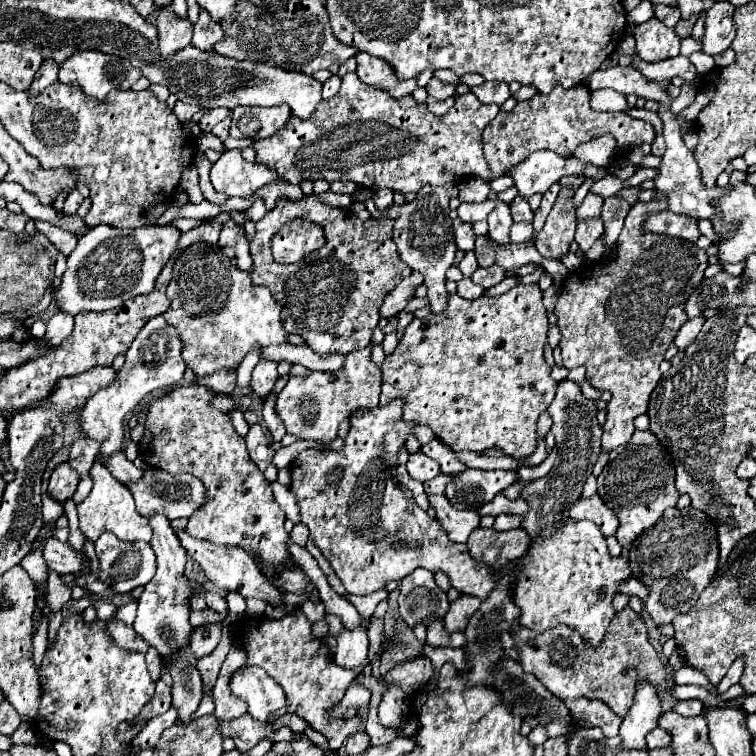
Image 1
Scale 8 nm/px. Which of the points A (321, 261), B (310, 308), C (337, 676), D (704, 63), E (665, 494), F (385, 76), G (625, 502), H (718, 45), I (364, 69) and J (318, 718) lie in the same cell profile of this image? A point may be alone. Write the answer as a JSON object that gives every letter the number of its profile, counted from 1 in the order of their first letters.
{"A":1,"B":1,"C":2,"D":3,"E":4,"F":5,"G":4,"H":6,"I":5,"J":2}

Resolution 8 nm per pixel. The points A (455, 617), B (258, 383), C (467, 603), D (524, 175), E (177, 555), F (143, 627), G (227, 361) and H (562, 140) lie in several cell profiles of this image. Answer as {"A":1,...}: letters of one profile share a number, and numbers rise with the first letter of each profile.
{"A":1,"B":2,"C":1,"D":3,"E":4,"F":4,"G":5,"H":6}

